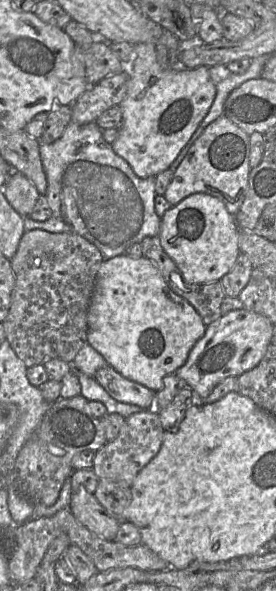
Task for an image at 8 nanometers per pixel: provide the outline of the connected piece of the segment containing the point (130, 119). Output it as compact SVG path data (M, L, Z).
M136 44L134 52L128 91L120 103L121 125L111 146L138 177L148 178L167 170L177 158L208 113L216 95L216 86L210 79L210 67L162 68L157 61L156 44Z

